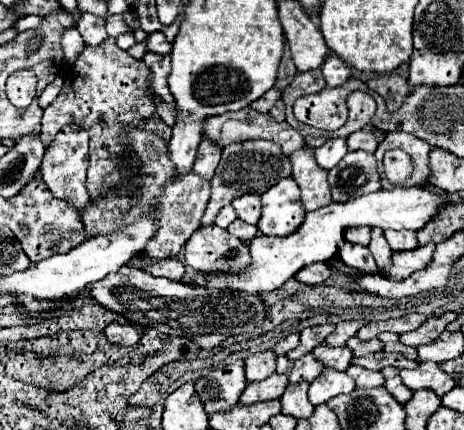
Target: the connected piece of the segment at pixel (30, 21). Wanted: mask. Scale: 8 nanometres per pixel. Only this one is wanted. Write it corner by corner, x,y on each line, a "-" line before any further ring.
24,16
22,22
16,22
16,28
18,28
18,32
36,30
38,24
42,24
42,18
40,18
40,16

